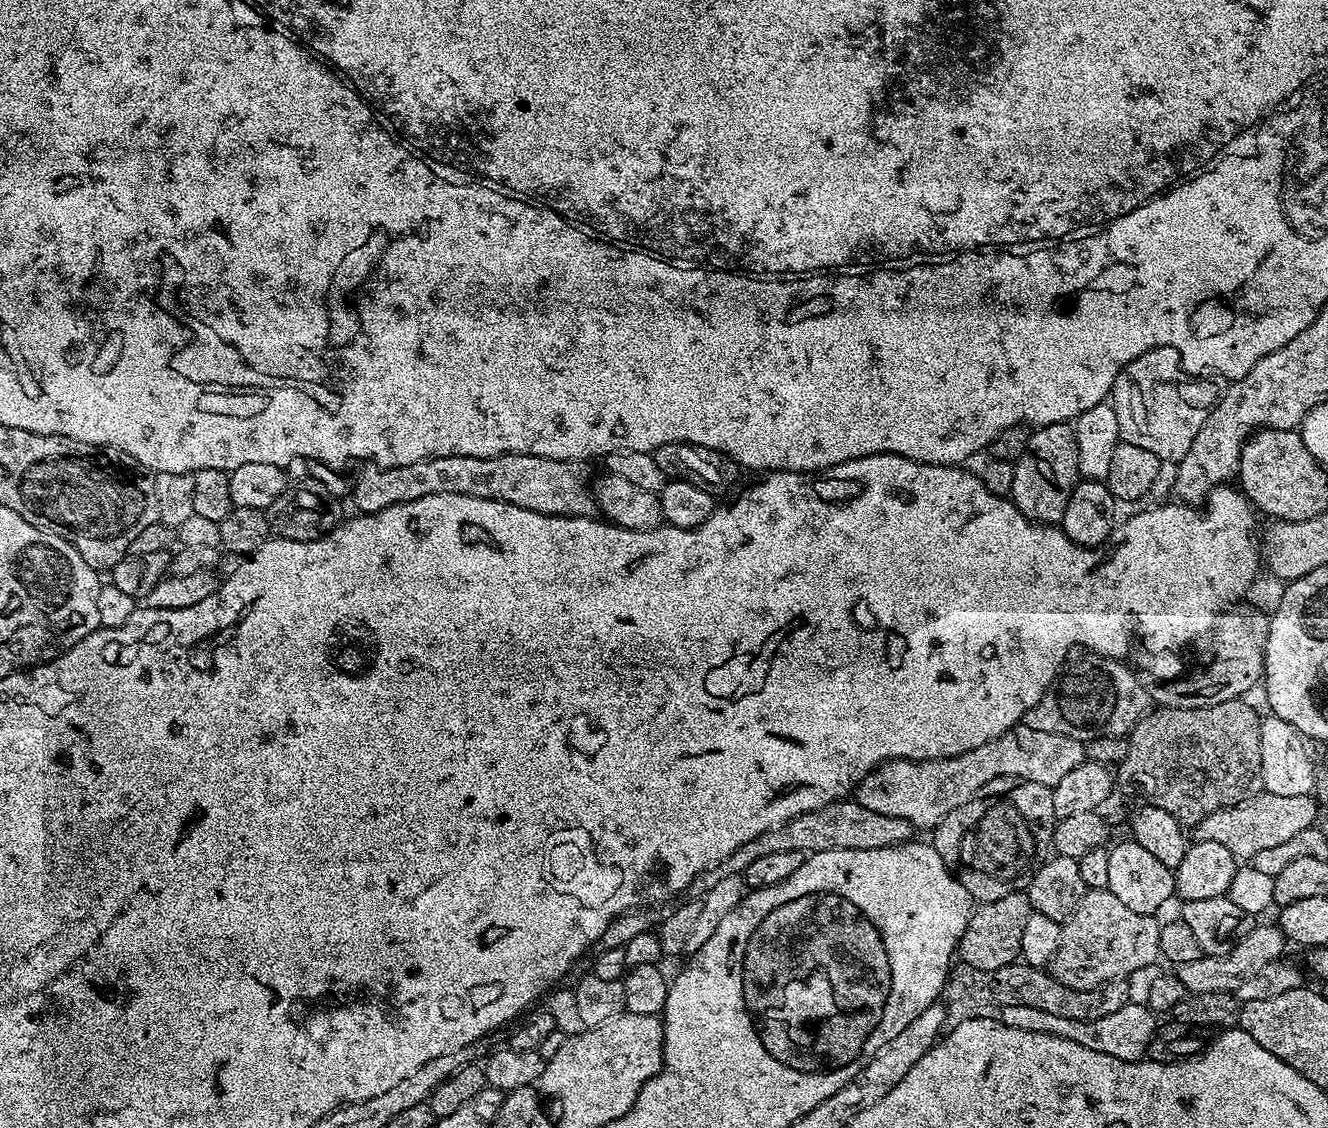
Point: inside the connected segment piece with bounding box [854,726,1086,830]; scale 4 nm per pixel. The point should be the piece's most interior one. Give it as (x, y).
(922, 792)

